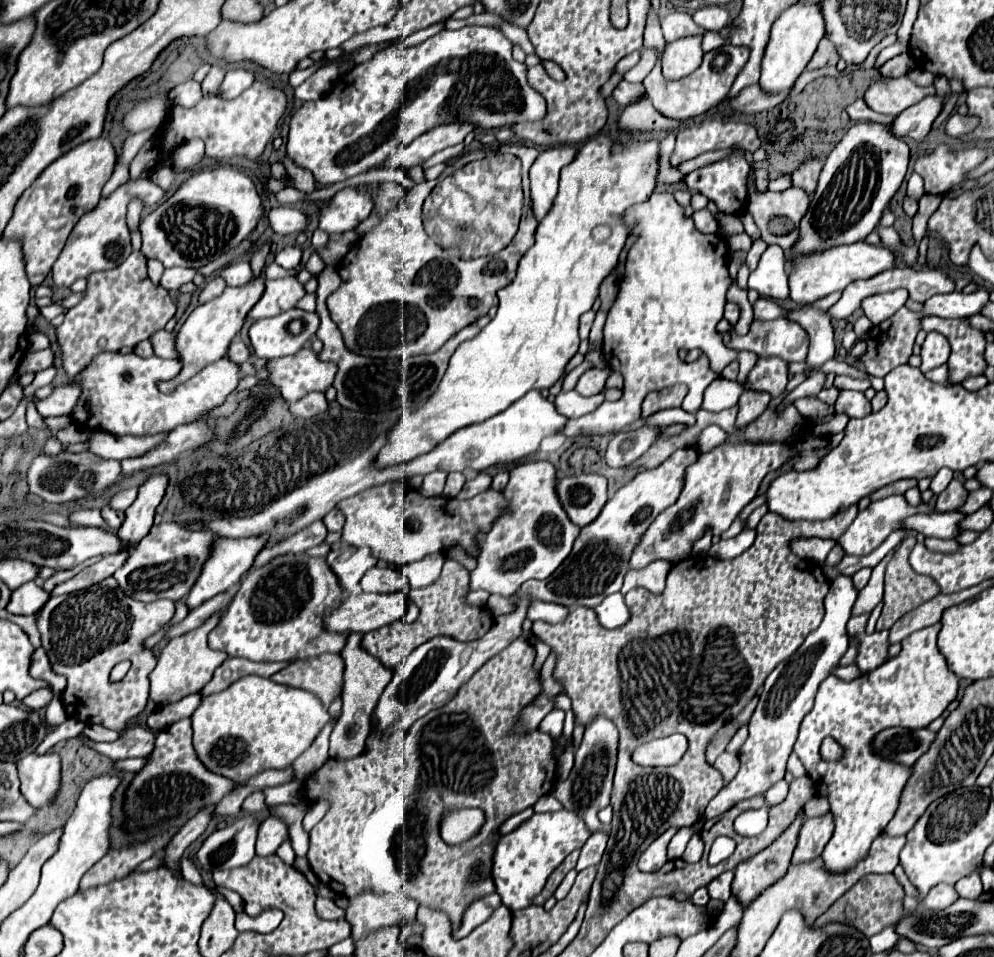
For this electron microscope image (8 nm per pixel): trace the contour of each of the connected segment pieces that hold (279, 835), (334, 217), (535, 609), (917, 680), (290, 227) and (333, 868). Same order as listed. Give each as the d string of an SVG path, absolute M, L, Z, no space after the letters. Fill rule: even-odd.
M269 816L259 824L259 838L257 838L257 854L269 856L275 854L279 844L287 838L287 826L281 818Z
M343 188L331 198L329 208L319 210L319 228L329 234L353 230L371 214L371 210L373 200L365 192L359 192L357 188Z
M533 602L529 606L529 612L527 612L527 618L529 620L543 620L543 622L549 622L549 624L559 624L563 622L565 618L569 616L569 608L563 606L563 604L553 604L553 602Z
M941 624L927 626L907 636L901 654L889 658L873 672L845 682L831 674L819 688L813 710L803 718L795 752L801 758L809 778L819 794L831 804L835 832L827 842L821 858L829 874L845 874L853 870L871 848L871 842L883 832L893 818L901 788L909 778L909 768L881 760L869 748L873 736L889 726L921 728L943 714L959 690L959 678L949 670L945 656L937 646ZM825 736L835 738L845 748L845 758L829 764L819 758L819 746Z
M277 206L269 212L269 222L271 228L277 234L291 234L291 232L303 232L309 226L309 218L295 208L289 206Z
M517 638L505 652L493 656L481 672L475 672L469 684L463 684L449 704L429 712L407 732L393 732L389 736L371 732L363 754L349 760L327 758L327 762L305 780L303 800L307 804L329 800L327 814L309 832L311 842L307 852L309 864L321 882L329 888L343 888L347 896L359 896L361 892L397 892L403 886L405 896L417 904L445 912L453 930L461 926L461 918L473 900L495 892L491 872L493 852L501 838L501 824L509 816L533 806L543 794L549 794L557 776L557 760L551 752L549 736L539 730L523 738L509 734L517 712L541 690L539 674L533 672L533 660L535 648ZM455 808L481 808L485 810L487 822L469 842L447 846L439 834L441 820Z

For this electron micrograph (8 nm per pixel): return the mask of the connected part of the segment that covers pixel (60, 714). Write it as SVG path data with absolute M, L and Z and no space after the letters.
M55 696L55 698L49 702L47 710L45 710L45 722L51 724L51 726L59 726L59 724L63 724L65 720L67 720L65 708L63 708L61 700Z

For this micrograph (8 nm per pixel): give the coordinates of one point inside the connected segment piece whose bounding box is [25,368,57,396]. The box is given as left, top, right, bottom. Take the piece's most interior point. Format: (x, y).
(44, 377)

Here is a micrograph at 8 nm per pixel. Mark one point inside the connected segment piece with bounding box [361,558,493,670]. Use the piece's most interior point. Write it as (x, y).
(441, 608)

